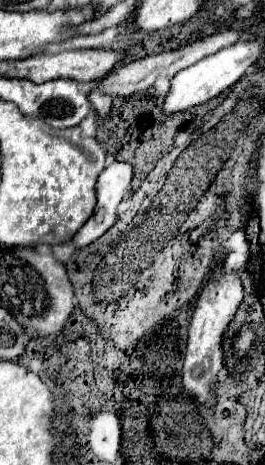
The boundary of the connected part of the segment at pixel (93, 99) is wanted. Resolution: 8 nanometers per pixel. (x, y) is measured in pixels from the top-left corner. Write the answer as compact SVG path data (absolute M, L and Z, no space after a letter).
M90 91L88 93L88 99L90 99L90 103L94 105L94 109L100 113L100 117L108 117L108 113L110 113L110 105L112 105L112 97L108 97L108 95L104 95L102 91Z

